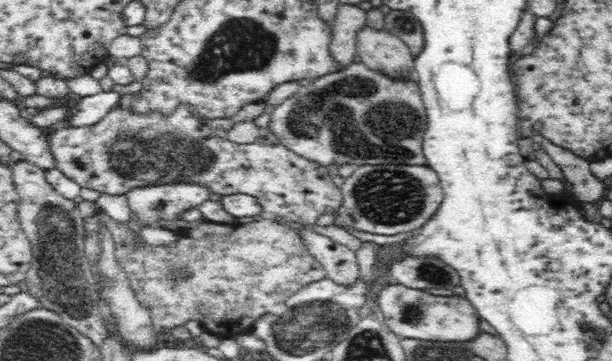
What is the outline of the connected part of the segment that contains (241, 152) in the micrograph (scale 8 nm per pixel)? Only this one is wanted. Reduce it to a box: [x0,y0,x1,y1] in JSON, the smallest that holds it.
[49,105,343,226]

